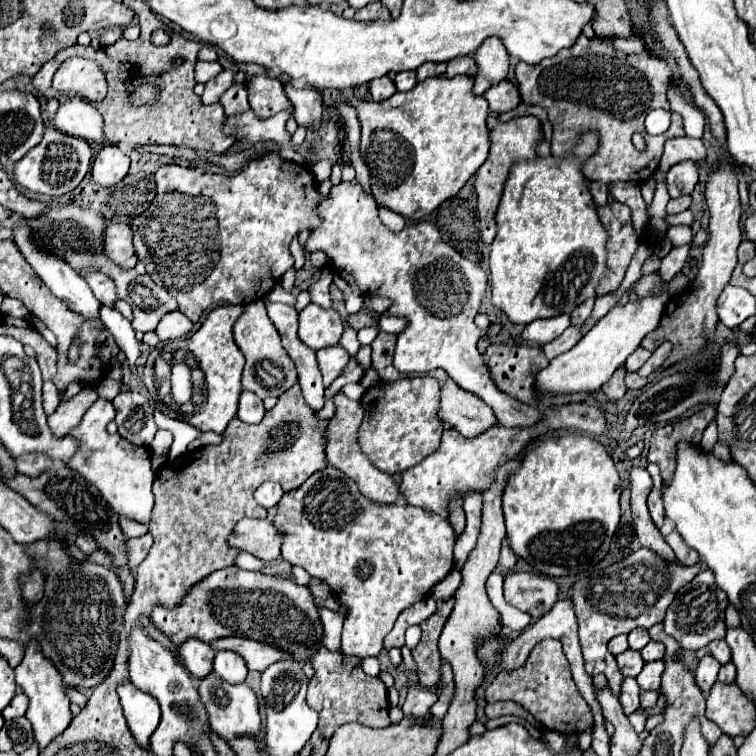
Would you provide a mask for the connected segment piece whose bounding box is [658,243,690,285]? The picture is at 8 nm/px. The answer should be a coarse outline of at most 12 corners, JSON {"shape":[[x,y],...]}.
{"shape":[[690,243],[672,247],[658,275],[668,285],[682,271]]}

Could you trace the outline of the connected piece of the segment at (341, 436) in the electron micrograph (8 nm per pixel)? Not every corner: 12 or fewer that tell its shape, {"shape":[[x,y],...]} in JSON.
{"shape":[[341,391],[326,435],[328,463],[376,505],[396,503],[392,475],[358,443],[364,407]]}

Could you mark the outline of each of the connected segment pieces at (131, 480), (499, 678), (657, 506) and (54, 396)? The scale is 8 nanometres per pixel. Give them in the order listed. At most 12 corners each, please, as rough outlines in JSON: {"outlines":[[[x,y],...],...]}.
{"outlines":[[[94,401],[68,433],[68,467],[98,485],[116,513],[148,523],[148,447],[106,425],[114,407]],[[556,639],[498,673],[486,701],[516,701],[565,736],[594,727]],[[648,463],[654,487],[648,495],[648,509],[656,527],[664,523],[662,477],[656,465]],[[51,380],[43,382],[43,409],[52,415],[58,407],[58,389]]]}

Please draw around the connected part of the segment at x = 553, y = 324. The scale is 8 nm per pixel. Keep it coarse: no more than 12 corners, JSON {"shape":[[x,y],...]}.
{"shape":[[568,313],[526,325],[526,343],[546,345],[568,327]]}

